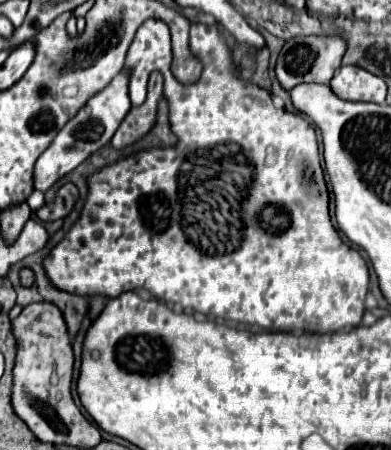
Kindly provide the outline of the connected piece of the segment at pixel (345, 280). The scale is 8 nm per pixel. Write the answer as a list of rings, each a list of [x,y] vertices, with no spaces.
[[[148,19],[138,29],[130,51],[126,55],[126,69],[130,71],[130,99],[132,105],[142,105],[147,95],[147,80],[150,73],[156,69],[164,75],[164,97],[170,105],[170,125],[172,133],[178,137],[178,143],[168,149],[144,149],[138,151],[126,159],[120,159],[112,165],[102,167],[100,171],[92,173],[88,177],[88,197],[82,207],[82,213],[78,221],[72,225],[72,229],[64,235],[64,239],[44,257],[44,271],[50,283],[66,293],[74,293],[80,297],[92,297],[92,295],[104,295],[104,297],[118,297],[124,291],[134,291],[138,287],[148,289],[154,297],[164,299],[168,303],[180,303],[186,311],[198,311],[208,317],[220,317],[220,319],[232,319],[238,323],[250,323],[260,325],[262,329],[272,331],[294,331],[294,333],[328,333],[328,331],[340,331],[344,327],[356,327],[362,321],[364,315],[364,297],[368,291],[368,267],[366,261],[360,257],[356,249],[346,245],[338,231],[334,229],[330,221],[330,197],[325,179],[322,177],[323,169],[318,153],[318,139],[316,131],[310,121],[304,117],[290,113],[282,107],[276,107],[272,101],[272,95],[266,89],[260,89],[258,85],[246,83],[234,75],[234,71],[226,65],[232,65],[232,51],[224,43],[220,31],[216,25],[204,25],[204,23],[192,23],[190,27],[190,49],[192,53],[202,61],[204,71],[198,83],[194,85],[182,85],[174,79],[170,73],[170,29],[160,19]]]

